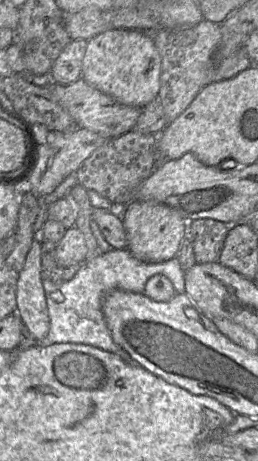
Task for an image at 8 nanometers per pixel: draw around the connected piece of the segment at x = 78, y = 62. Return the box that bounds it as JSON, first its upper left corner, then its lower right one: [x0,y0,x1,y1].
[50,40,88,84]

